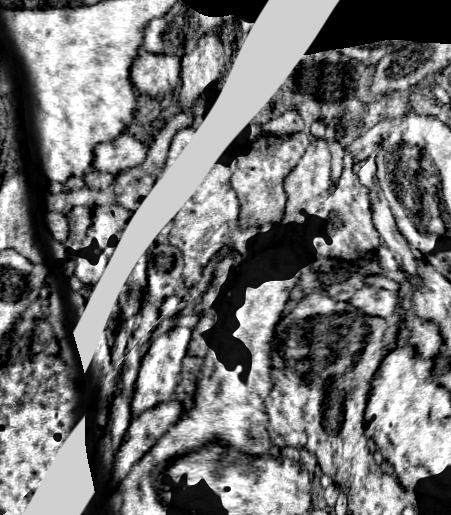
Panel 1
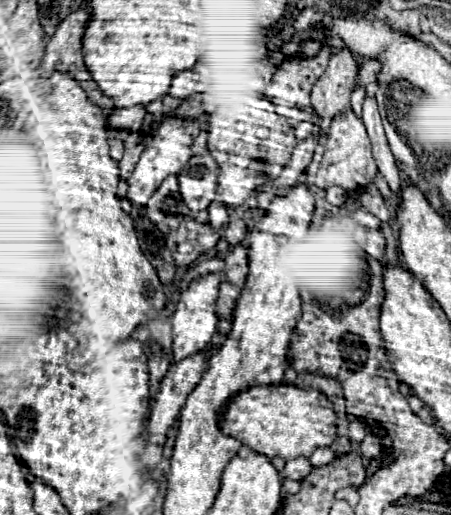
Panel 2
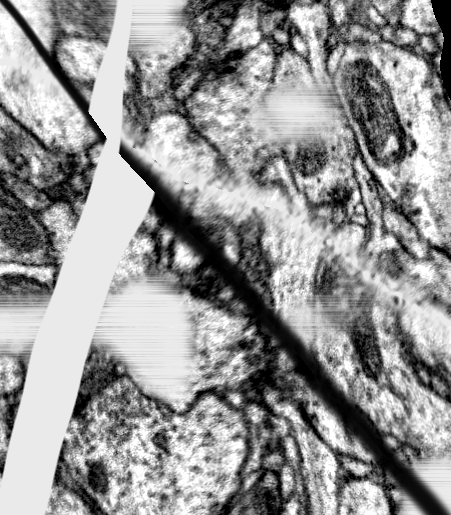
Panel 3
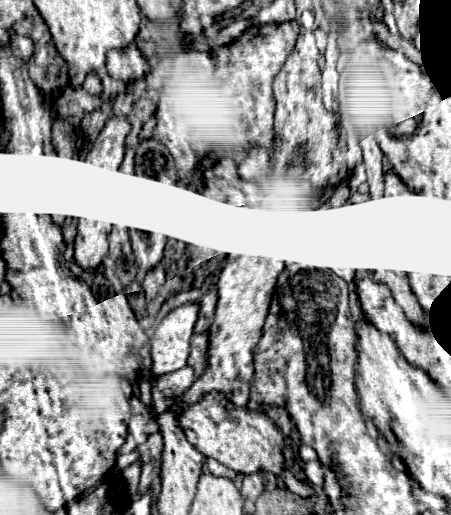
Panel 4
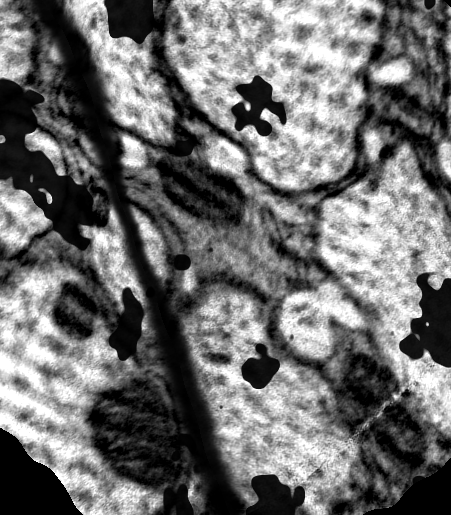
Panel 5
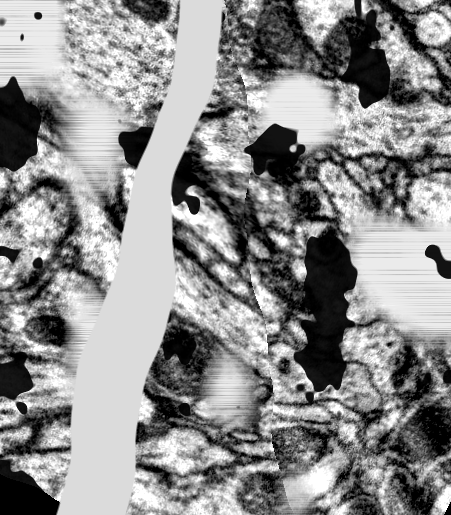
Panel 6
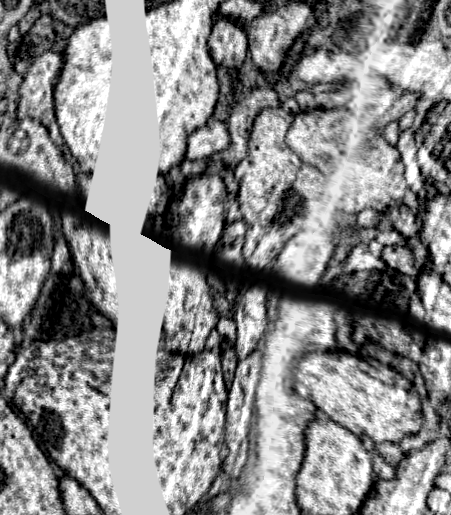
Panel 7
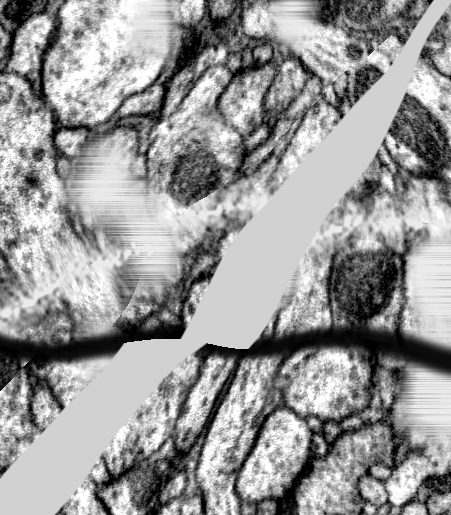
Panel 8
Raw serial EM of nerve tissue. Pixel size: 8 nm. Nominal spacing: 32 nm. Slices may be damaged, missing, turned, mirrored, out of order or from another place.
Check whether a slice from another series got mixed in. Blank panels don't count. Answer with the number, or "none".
5

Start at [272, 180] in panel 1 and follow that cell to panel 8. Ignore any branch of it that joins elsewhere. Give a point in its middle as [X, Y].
[243, 100]

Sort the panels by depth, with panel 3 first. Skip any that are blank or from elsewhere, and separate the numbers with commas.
3, 4, 1, 6, 2, 7, 8

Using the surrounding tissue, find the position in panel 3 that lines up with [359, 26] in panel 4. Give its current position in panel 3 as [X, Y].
[340, 25]

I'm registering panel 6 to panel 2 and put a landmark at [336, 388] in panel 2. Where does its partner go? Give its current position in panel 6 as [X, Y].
[22, 302]

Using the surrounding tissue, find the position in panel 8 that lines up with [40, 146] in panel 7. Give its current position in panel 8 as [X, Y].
[20, 100]

